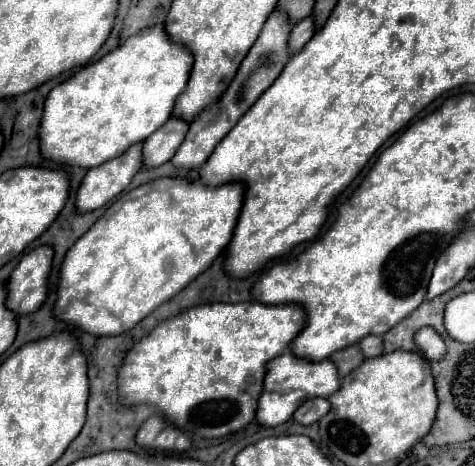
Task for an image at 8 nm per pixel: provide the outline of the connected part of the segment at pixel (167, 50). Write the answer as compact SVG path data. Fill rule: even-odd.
M162 23L142 29L134 39L122 41L102 59L78 69L68 81L62 81L50 91L44 103L44 115L40 125L42 155L46 159L78 167L96 167L112 157L122 155L130 145L144 141L148 135L152 135L158 127L166 123L176 105L176 99L188 83L192 63L192 51L174 43Z

